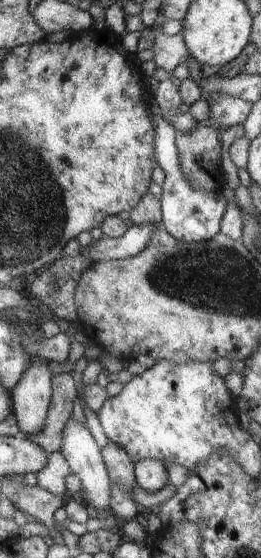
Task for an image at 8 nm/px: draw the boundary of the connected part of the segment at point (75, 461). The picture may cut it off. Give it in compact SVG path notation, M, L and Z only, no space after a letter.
M73 414L63 430L63 456L73 468L73 474L79 474L87 492L91 506L107 508L109 506L109 472L103 448L97 444L93 432L87 428L87 422L75 420Z

